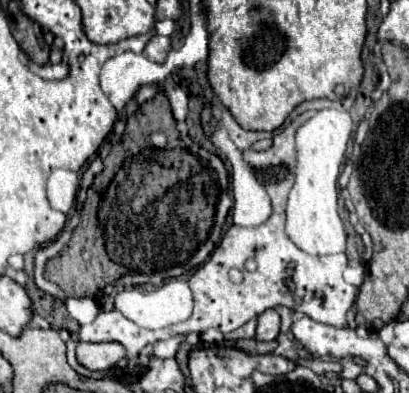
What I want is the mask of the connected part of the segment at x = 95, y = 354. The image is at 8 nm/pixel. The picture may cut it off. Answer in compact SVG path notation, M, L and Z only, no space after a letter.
M78 342L78 348L76 348L78 362L88 370L110 370L124 356L126 356L126 350L118 342L102 342L102 344Z

